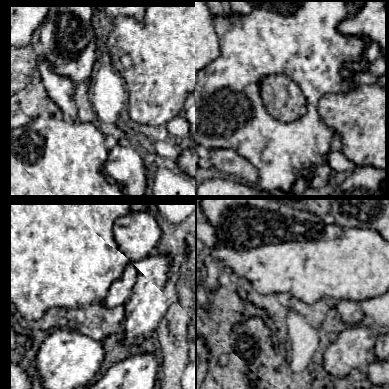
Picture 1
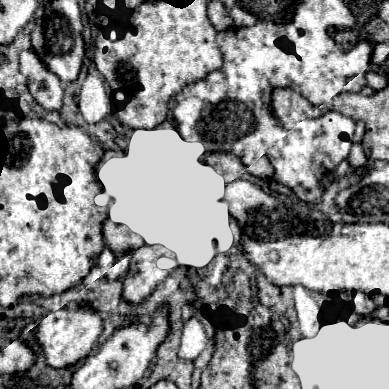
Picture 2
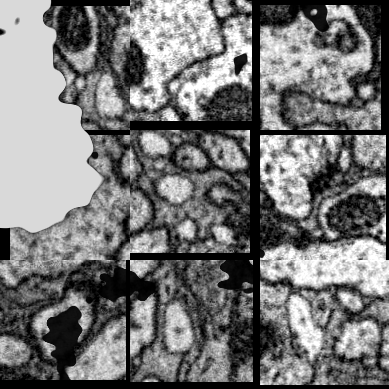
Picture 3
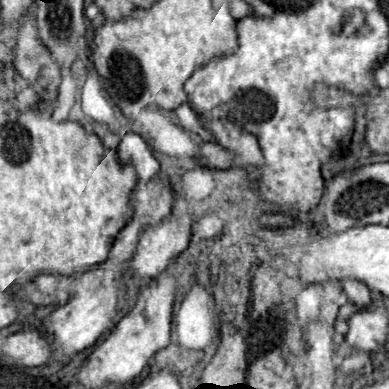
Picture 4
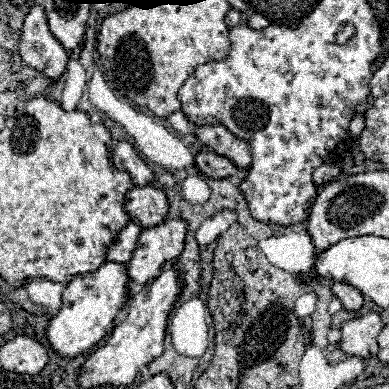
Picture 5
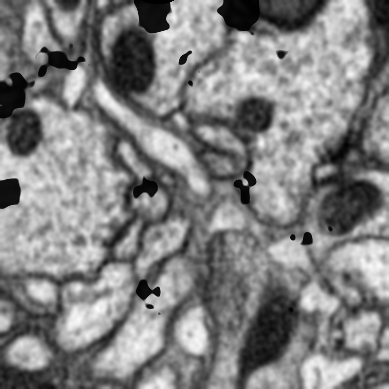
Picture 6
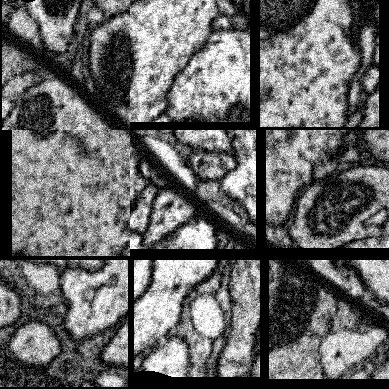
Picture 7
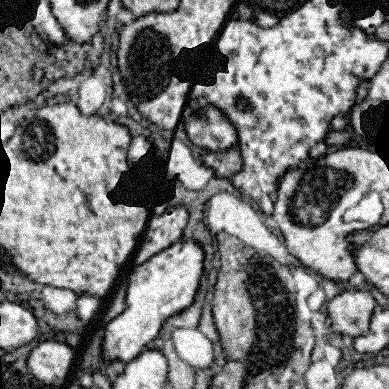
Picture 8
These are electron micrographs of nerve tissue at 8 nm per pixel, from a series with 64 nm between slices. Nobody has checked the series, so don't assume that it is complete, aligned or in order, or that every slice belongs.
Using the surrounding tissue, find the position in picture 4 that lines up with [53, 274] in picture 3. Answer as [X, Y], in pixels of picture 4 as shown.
[64, 274]

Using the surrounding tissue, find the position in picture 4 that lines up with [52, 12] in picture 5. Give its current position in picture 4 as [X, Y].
[45, 21]

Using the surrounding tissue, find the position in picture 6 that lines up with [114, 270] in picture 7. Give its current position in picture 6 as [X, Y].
[108, 283]

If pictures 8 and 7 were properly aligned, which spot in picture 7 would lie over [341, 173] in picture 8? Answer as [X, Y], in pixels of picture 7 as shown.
[353, 186]

